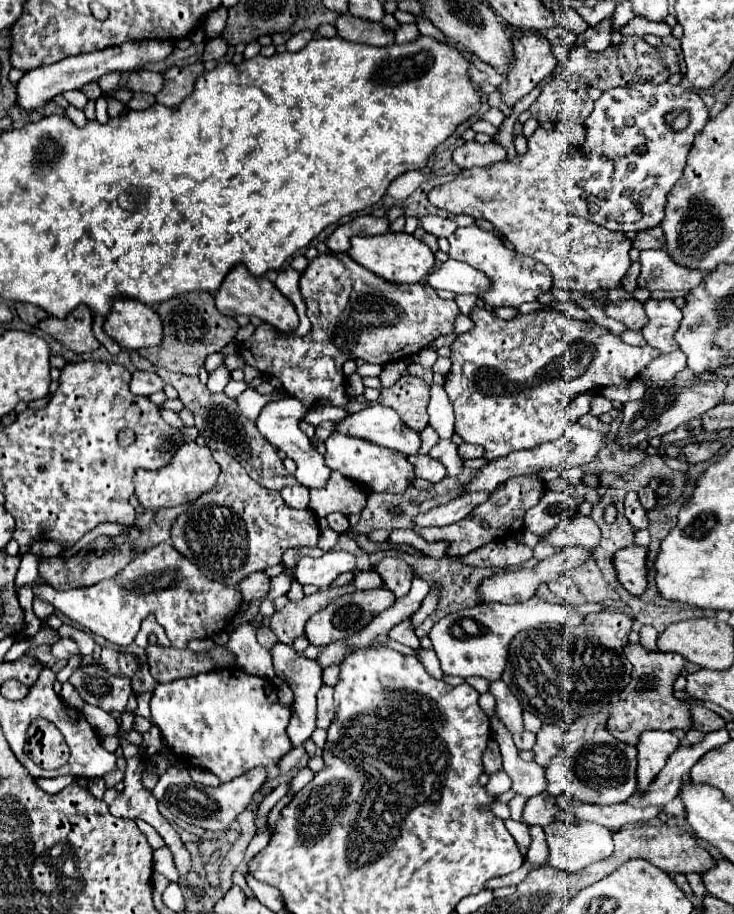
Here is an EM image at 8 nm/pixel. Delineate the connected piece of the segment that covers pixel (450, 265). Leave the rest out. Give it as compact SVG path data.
M447 260L439 270L427 274L427 284L435 290L451 290L455 294L477 294L489 288L489 280L465 262Z

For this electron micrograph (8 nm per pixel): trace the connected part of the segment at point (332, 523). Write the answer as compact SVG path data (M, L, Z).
M337 512L331 513L327 517L327 520L329 523L329 527L339 534L350 528L348 517L343 516L342 514L339 514Z

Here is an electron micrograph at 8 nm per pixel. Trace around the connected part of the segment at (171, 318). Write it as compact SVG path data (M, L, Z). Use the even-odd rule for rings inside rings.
M201 290L187 292L181 296L175 296L167 302L161 302L155 310L163 322L163 342L157 348L143 348L139 354L143 358L151 360L155 366L167 368L171 372L195 376L199 372L199 366L203 364L203 360L209 354L219 352L223 346L227 346L239 330L239 324L235 322L235 318L221 314L215 308L213 296L209 292L201 292Z

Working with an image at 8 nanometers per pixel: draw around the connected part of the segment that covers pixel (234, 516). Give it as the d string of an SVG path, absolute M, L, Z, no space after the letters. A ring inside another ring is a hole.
M215 450L213 458L221 466L217 484L191 502L171 528L173 548L191 560L209 580L237 586L245 576L281 564L285 550L317 546L319 524L311 510L293 510L283 504L279 492L253 482L245 468L227 452Z

